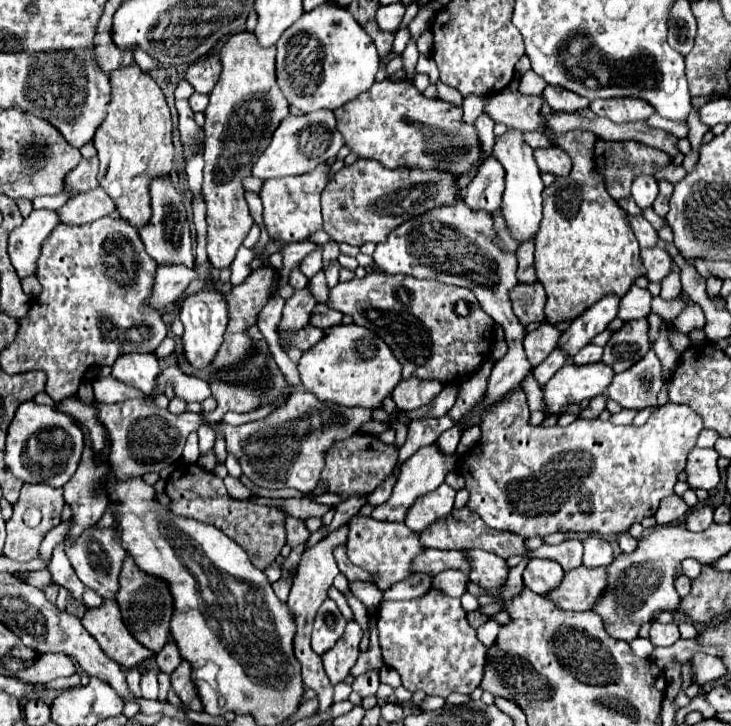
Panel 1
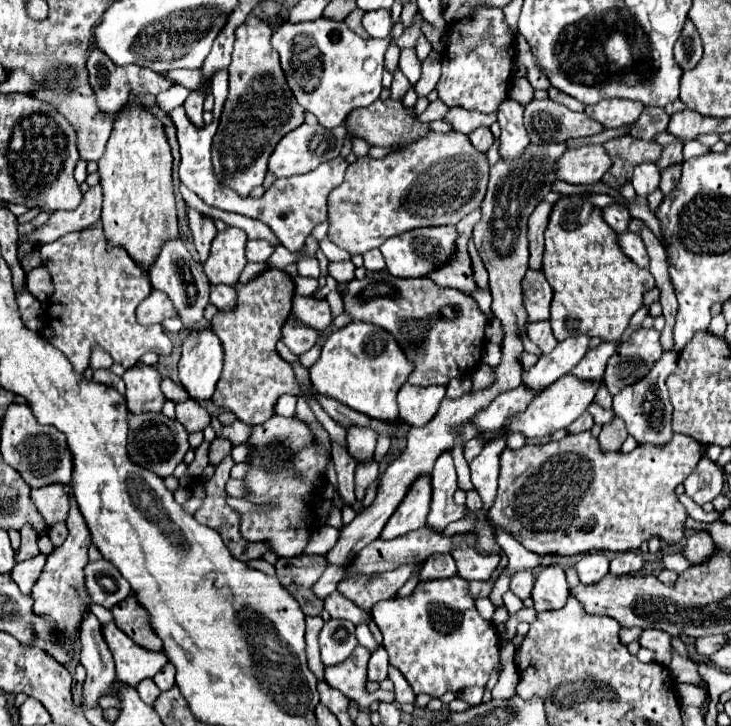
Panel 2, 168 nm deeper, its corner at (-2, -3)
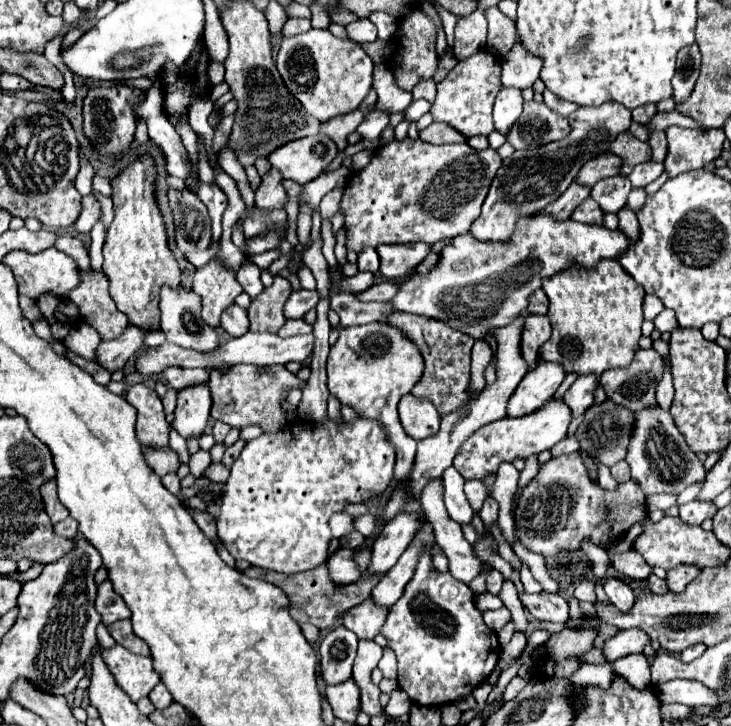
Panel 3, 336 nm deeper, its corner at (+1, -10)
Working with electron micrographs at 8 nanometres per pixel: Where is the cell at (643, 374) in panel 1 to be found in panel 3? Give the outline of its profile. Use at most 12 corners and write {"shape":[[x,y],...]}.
{"shape":[[666,410],[632,412],[626,462],[648,496],[704,480]]}

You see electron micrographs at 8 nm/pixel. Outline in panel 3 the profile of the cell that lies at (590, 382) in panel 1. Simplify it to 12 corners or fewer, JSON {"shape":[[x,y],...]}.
{"shape":[[562,398],[478,428],[456,454],[464,478],[528,458],[566,438]]}

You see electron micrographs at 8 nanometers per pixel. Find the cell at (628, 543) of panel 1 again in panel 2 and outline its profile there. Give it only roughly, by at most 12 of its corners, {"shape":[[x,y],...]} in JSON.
{"shape":[[619,553],[611,559],[615,577],[635,575],[643,567],[639,553]]}

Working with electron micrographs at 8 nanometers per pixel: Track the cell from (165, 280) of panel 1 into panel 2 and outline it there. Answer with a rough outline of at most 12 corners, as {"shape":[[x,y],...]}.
{"shape":[[153,291],[139,307],[141,325],[175,317],[165,293]]}

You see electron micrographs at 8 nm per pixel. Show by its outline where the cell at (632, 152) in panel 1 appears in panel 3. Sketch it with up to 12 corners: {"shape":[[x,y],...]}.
{"shape":[[622,132],[610,152],[624,160],[620,176],[648,162],[650,144],[640,142],[630,132]]}

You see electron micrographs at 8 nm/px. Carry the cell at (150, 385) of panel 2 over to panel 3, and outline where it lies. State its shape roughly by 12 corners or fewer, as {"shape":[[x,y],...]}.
{"shape":[[144,382],[128,388],[142,446],[166,446],[170,424],[160,396]]}

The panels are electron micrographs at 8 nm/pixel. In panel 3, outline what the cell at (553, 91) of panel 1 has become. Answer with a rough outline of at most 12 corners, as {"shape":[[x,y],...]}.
{"shape":[[544,90],[544,104],[560,116],[570,116],[578,104]]}

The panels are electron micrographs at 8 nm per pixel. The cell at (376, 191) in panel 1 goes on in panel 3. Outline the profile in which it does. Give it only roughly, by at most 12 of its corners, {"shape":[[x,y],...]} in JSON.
{"shape":[[392,140],[344,188],[346,250],[470,230],[502,158]]}

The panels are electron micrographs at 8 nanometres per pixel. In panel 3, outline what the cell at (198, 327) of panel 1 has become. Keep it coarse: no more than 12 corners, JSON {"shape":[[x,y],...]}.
{"shape":[[208,384],[182,388],[172,426],[200,436],[210,418]]}

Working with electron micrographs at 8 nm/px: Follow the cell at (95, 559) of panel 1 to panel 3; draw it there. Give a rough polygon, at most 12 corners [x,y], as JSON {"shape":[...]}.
{"shape":[[104,580],[96,592],[96,612],[108,626],[130,618],[124,598]]}

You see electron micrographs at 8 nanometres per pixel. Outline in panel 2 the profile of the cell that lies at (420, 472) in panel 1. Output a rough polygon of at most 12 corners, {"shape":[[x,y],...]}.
{"shape":[[419,477],[381,539],[421,529],[431,505],[431,479]]}

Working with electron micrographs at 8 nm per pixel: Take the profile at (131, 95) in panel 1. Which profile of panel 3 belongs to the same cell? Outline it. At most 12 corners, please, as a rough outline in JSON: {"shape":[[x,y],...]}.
{"shape":[[156,162],[110,180],[104,274],[130,324],[158,328],[180,284],[156,202]]}

